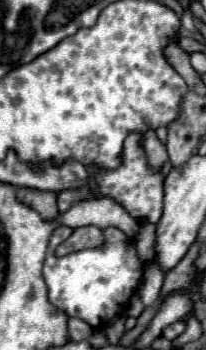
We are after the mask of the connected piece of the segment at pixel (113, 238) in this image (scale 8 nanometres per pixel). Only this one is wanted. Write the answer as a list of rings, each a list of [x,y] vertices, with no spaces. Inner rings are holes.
[[[59,226],[53,230],[51,240],[49,240],[47,258],[43,264],[43,278],[49,288],[49,302],[57,306],[59,310],[63,310],[67,316],[81,318],[93,328],[105,328],[117,314],[123,312],[125,304],[139,288],[143,266],[139,264],[133,240],[113,226],[103,232],[105,246],[79,250],[63,258],[57,258],[55,248],[61,242],[65,242],[71,236],[71,232],[73,228]]]

